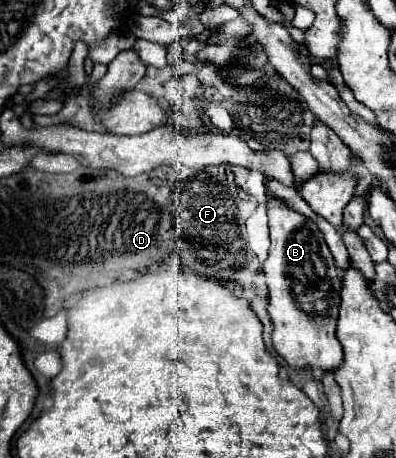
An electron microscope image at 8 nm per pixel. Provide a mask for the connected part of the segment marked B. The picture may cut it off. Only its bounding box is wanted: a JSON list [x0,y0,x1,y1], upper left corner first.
[262,197,342,373]

